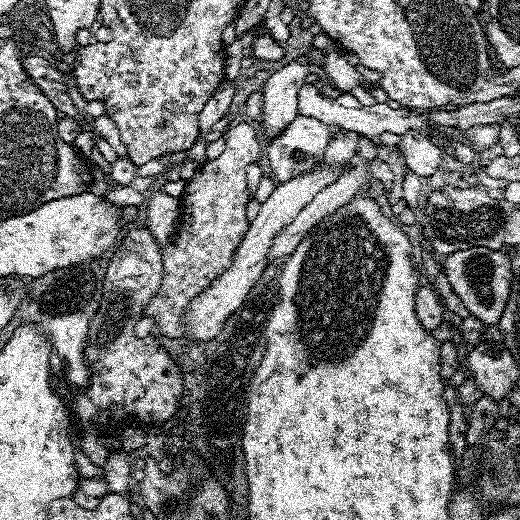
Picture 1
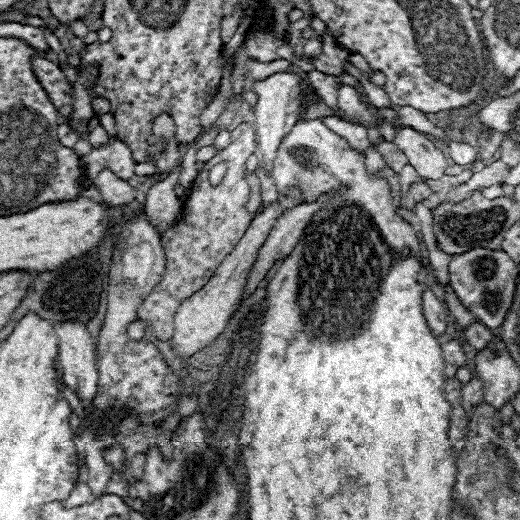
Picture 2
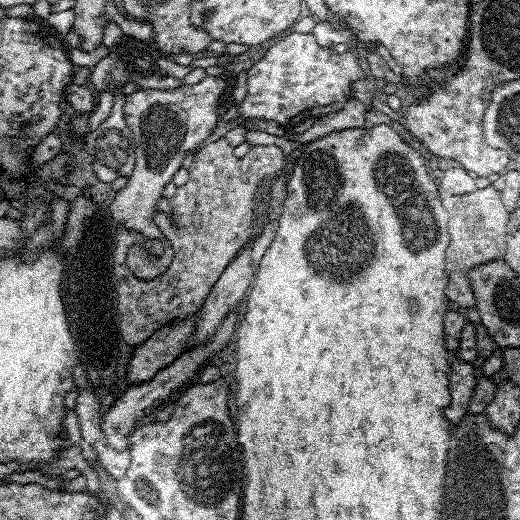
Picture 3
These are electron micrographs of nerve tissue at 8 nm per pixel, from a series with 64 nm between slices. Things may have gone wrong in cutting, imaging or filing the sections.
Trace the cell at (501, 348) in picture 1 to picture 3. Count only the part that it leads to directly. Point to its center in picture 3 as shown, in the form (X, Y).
(505, 413)

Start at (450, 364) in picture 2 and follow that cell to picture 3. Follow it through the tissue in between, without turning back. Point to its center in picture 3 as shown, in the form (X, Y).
(467, 351)

